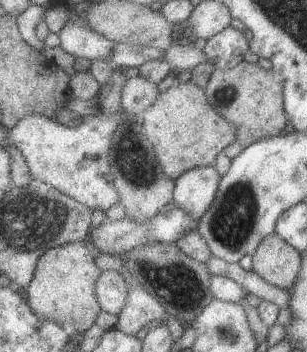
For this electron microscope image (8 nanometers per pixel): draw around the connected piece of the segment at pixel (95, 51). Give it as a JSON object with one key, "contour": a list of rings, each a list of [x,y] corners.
{"contour":[[[67,21],[58,35],[62,49],[75,56],[89,60],[108,61],[113,51],[113,41],[87,27]]]}

